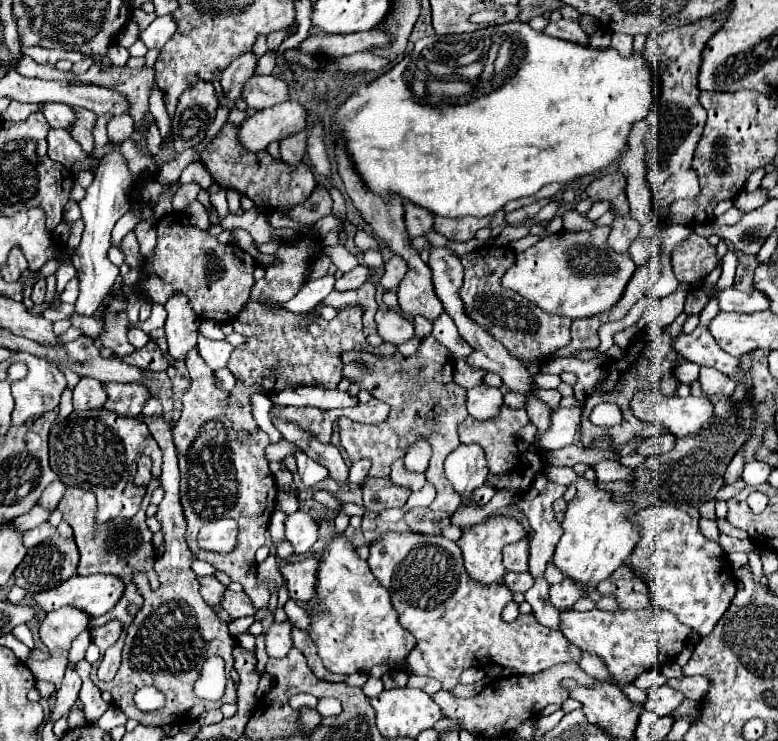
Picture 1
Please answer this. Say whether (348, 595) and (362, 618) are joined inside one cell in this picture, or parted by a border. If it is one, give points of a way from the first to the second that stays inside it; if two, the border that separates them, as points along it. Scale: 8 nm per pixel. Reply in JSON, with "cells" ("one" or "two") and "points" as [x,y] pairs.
{"cells":"one","points":[[360,614]]}

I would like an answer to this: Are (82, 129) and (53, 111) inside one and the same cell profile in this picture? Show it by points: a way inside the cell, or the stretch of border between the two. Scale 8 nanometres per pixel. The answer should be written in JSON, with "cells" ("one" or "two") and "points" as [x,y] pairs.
{"cells":"two","points":[[69,130],[69,128],[72,125],[74,125],[75,120],[77,120],[76,109]]}

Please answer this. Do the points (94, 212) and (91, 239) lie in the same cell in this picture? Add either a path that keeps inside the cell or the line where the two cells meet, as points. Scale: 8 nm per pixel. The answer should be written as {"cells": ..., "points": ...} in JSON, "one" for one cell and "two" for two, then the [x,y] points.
{"cells":"one","points":[[91,226]]}

